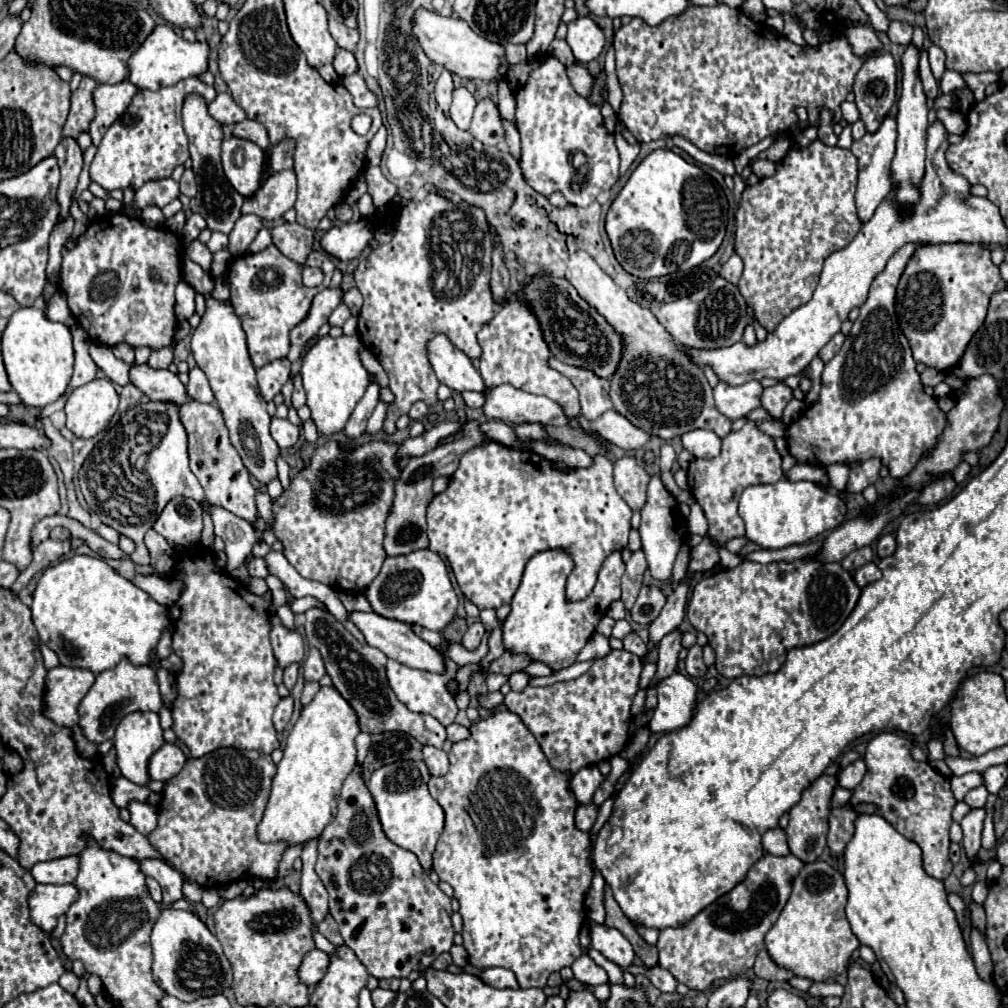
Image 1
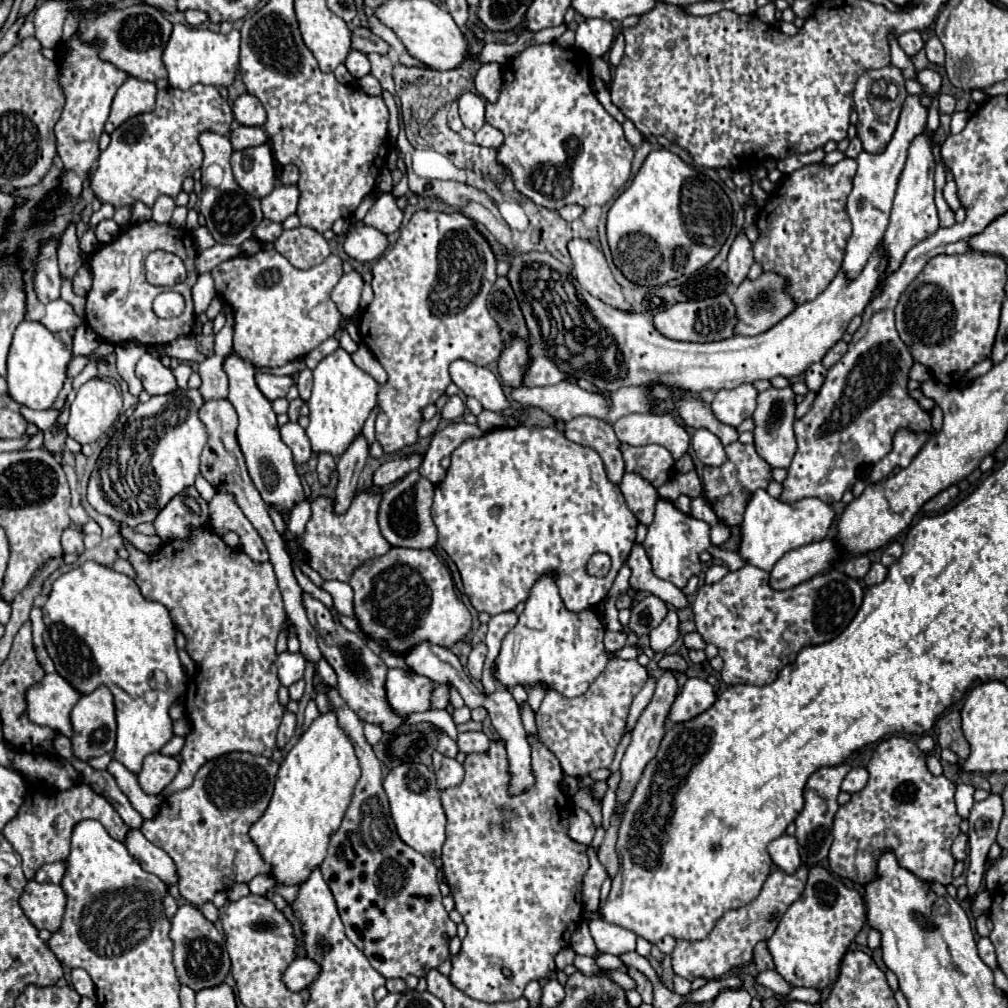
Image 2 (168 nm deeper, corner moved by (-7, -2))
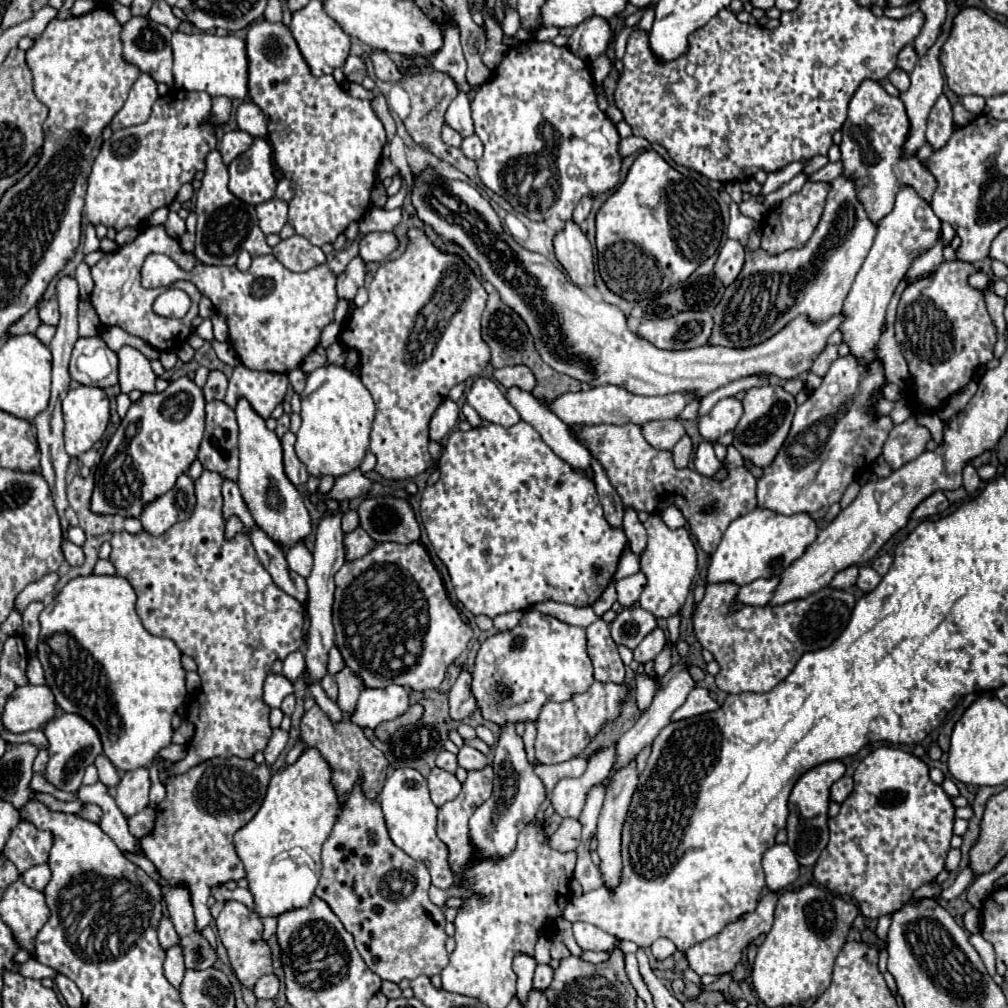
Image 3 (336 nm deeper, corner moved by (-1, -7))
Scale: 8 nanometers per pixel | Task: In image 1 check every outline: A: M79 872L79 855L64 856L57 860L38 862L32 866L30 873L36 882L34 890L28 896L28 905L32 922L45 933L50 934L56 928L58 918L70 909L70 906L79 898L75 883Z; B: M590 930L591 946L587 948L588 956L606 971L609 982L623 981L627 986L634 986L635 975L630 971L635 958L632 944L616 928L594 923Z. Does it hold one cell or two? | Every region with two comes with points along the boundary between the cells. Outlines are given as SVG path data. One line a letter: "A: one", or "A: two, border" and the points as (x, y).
A: two, border (36, 883), (67, 883), (72, 885)
B: two, border (591, 947), (597, 949), (620, 968), (623, 980)

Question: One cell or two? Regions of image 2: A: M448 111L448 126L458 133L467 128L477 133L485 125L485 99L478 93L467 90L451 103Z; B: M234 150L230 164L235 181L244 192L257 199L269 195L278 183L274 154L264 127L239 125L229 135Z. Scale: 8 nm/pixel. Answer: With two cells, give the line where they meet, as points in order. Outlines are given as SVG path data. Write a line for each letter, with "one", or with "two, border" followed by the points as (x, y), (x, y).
A: two, border (456, 100), (458, 116), (464, 127)
B: two, border (267, 143), (250, 147), (234, 151)

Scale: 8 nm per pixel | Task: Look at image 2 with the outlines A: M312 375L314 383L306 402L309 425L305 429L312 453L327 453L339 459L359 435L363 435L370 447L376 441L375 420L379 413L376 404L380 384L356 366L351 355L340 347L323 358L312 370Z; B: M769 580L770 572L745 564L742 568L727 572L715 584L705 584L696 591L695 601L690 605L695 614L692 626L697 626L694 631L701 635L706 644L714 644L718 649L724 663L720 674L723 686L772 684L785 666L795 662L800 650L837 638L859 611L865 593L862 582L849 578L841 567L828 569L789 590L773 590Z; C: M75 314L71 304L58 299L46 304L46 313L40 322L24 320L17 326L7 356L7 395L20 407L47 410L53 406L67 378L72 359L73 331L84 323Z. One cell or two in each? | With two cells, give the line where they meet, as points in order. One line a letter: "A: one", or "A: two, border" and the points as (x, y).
A: two, border (375, 404), (362, 424), (360, 430), (362, 434)
B: one
C: two, border (39, 322), (53, 332), (63, 330), (70, 330), (72, 332)

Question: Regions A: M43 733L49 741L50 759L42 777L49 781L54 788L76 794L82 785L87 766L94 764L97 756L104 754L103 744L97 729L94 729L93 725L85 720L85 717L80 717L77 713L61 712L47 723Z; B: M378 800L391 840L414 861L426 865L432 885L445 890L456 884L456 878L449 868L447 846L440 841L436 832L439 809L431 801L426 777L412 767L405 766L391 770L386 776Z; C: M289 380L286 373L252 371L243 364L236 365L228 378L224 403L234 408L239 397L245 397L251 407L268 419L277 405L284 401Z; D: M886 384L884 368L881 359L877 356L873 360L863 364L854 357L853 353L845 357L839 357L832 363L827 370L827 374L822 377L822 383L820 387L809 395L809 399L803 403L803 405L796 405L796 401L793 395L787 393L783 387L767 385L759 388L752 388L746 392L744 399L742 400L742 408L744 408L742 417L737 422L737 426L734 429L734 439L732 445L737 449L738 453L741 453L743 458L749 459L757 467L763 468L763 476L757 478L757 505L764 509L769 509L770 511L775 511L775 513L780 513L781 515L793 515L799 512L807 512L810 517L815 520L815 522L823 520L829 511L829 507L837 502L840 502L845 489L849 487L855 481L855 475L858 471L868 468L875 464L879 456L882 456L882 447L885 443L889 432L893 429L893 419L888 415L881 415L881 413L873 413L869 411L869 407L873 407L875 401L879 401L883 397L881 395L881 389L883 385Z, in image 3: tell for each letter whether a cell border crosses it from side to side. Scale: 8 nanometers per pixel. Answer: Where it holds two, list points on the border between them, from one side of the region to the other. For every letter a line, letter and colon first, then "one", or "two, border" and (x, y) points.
A: one
B: one
C: one
D: two, border (798, 406), (793, 413), (788, 433), (782, 445), (772, 461), (763, 468)

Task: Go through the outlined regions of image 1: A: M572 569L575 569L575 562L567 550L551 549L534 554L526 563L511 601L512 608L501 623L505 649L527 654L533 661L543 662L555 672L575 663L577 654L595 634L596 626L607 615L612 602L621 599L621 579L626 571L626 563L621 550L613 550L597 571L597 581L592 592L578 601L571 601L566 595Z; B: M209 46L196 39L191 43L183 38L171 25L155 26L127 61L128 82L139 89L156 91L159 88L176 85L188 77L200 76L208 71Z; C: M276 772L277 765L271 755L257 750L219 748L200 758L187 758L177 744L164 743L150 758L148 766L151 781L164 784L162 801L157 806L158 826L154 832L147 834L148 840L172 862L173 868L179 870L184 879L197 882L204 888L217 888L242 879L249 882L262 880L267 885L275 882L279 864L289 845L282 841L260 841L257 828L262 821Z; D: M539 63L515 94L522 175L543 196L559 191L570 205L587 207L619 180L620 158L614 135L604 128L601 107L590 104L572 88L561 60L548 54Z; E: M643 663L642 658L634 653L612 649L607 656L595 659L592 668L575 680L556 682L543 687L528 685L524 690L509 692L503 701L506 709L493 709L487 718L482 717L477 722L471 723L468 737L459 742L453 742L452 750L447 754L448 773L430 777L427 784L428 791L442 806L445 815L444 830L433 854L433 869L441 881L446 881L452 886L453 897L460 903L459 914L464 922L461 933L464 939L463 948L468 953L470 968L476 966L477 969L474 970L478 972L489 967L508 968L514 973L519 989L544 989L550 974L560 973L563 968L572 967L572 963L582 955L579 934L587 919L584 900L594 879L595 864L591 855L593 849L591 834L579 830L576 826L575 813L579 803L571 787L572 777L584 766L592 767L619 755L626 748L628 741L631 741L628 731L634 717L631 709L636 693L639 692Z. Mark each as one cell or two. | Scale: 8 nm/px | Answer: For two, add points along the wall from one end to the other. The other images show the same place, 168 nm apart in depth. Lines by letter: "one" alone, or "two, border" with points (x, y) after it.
A: one
B: one
C: two, border (187, 758), (181, 769), (163, 783)
D: one
E: two, border (506, 709), (521, 719), (545, 757), (557, 769), (573, 774)

